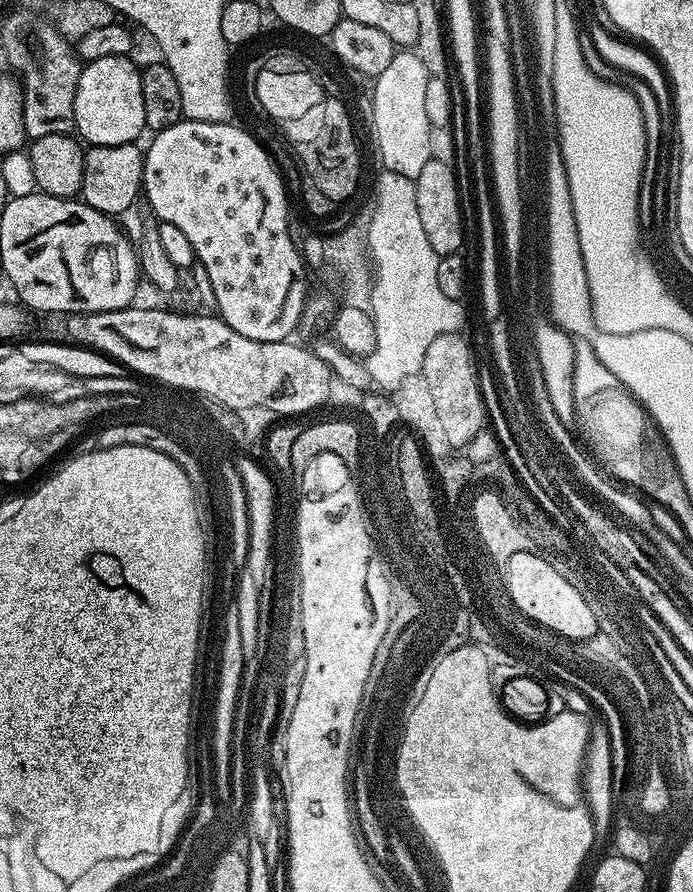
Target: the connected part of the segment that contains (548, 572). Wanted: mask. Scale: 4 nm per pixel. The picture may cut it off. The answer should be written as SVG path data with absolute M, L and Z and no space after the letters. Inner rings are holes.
M530 553L514 554L509 559L504 582L506 587L512 589L512 596L520 600L520 608L524 608L524 612L540 616L544 624L552 624L552 628L557 628L566 639L588 640L597 633L593 611L590 606L586 606L586 598L582 598L582 594L578 594L578 590L574 590L574 586L542 558Z

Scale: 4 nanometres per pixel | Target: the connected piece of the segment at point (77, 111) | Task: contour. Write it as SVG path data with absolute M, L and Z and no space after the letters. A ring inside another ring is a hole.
M128 56L87 61L80 69L74 98L75 131L88 146L135 144L146 132L143 118L141 69Z

